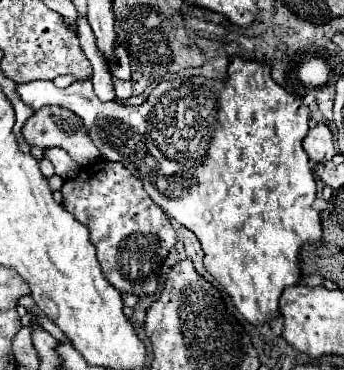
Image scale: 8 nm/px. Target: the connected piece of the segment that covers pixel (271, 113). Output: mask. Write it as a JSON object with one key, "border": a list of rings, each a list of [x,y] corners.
{"border":[[[230,57],[226,81],[206,77],[160,81],[140,107],[122,105],[118,101],[98,101],[90,77],[76,81],[66,89],[58,89],[52,81],[32,81],[18,85],[16,91],[34,111],[52,103],[74,111],[86,123],[102,157],[122,163],[144,183],[146,193],[166,215],[198,237],[206,255],[204,267],[226,289],[236,303],[236,309],[250,323],[268,323],[278,317],[278,299],[282,291],[300,281],[300,247],[304,243],[316,243],[322,237],[320,215],[312,207],[316,199],[314,171],[302,149],[302,139],[310,129],[310,111],[300,95],[288,93],[272,81],[270,69],[272,65],[268,61]]]}

